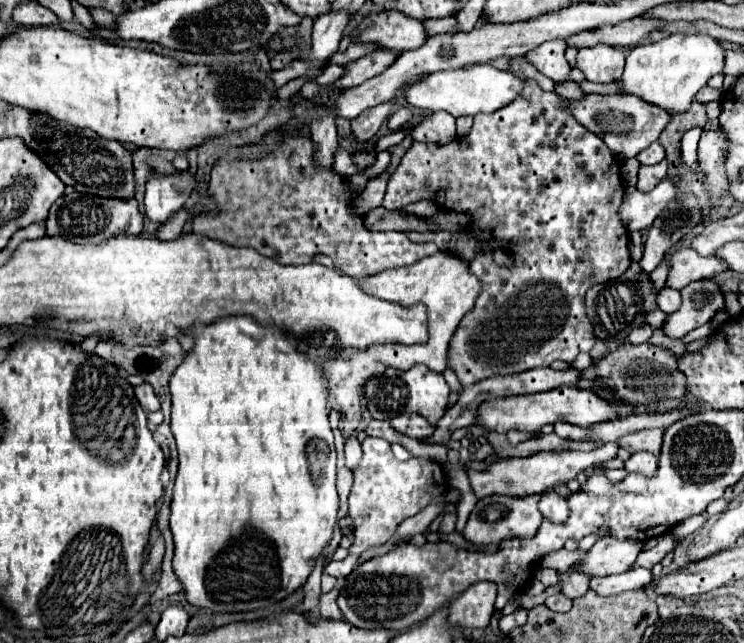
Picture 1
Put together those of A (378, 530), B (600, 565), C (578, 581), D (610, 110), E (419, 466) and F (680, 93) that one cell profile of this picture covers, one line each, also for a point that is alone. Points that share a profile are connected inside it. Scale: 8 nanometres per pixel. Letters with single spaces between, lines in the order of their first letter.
A E
B
C
D
F

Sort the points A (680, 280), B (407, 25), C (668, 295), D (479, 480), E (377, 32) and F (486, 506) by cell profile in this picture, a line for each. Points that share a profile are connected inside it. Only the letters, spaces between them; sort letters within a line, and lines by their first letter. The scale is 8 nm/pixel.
A
B E
C
D
F

